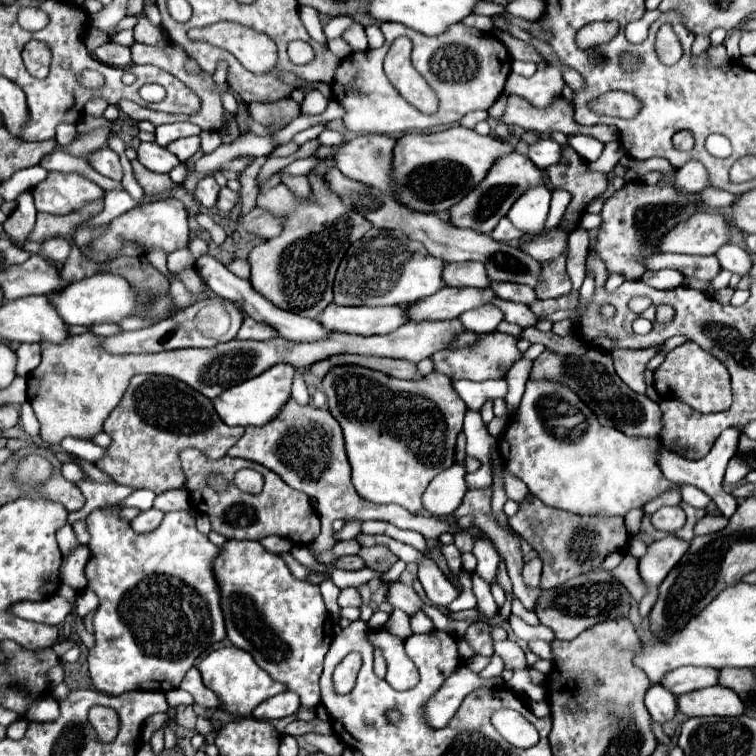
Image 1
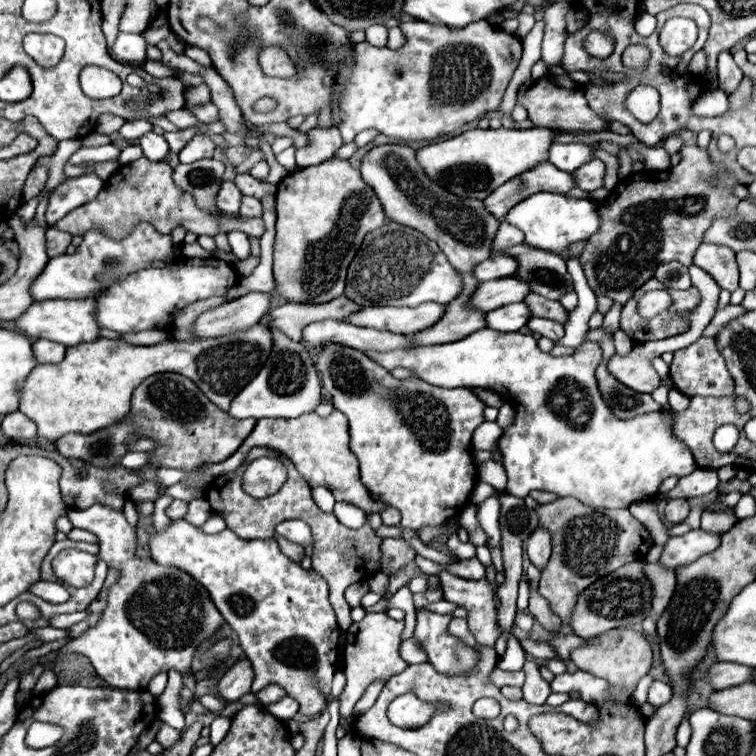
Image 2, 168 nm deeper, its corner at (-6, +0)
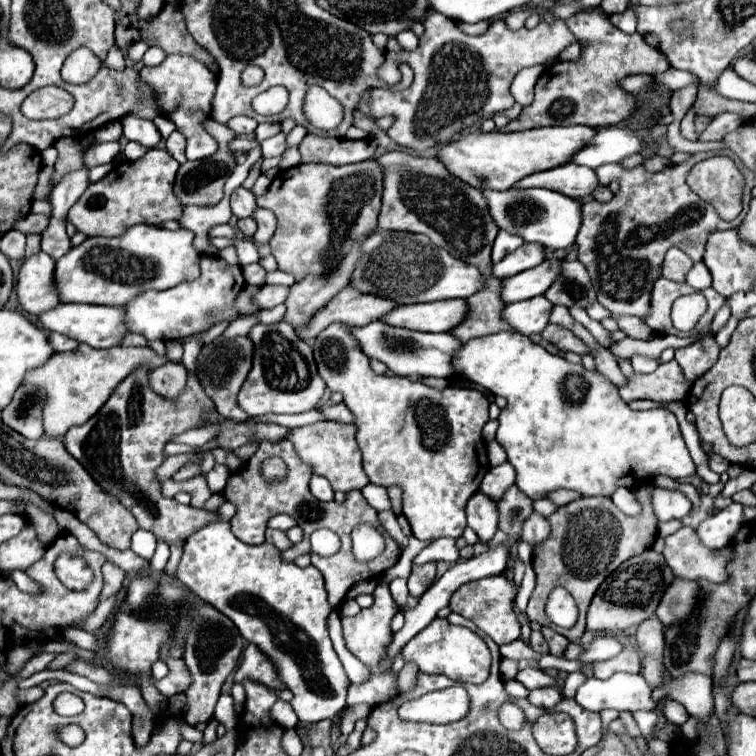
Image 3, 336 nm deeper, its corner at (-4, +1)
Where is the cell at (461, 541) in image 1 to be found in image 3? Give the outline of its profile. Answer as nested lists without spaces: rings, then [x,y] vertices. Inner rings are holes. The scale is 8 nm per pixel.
[[[474,494],[466,506],[468,526],[478,534],[482,542],[492,540],[498,530],[498,504],[486,494]]]

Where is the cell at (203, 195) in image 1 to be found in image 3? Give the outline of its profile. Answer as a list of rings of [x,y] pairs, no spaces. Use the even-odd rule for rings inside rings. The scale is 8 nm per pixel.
[[[236,188],[232,198],[230,198],[230,206],[232,206],[232,214],[236,214],[238,218],[246,218],[246,216],[252,216],[258,208],[256,204],[256,196],[246,190],[246,188]]]

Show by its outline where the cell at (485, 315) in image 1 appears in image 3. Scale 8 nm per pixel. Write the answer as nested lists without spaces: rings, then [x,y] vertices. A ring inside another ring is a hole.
[[[536,296],[530,300],[514,302],[504,308],[504,320],[514,326],[516,332],[522,332],[526,336],[540,334],[548,326],[548,318],[552,312],[552,302]]]

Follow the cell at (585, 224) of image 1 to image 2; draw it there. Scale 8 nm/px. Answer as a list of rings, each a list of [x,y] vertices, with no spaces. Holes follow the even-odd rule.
[[[540,193],[520,201],[512,211],[508,211],[506,221],[524,231],[528,245],[556,253],[564,253],[570,243],[586,241],[600,231],[600,215],[594,201],[574,199],[556,193]]]

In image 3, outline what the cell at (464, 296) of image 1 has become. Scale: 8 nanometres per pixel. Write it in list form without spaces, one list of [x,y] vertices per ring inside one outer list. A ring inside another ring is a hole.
[[[544,260],[540,266],[502,280],[502,300],[512,304],[544,294],[562,274],[562,260]]]

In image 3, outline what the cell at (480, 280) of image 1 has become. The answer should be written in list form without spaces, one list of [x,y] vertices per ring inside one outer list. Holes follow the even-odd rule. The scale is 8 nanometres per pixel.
[[[522,244],[518,250],[514,250],[502,262],[498,262],[498,264],[492,266],[492,276],[502,280],[502,278],[514,276],[518,272],[524,272],[528,268],[534,268],[542,260],[546,260],[542,246],[538,246],[538,244]]]

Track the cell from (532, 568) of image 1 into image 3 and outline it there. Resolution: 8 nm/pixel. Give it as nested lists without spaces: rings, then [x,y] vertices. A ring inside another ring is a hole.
[[[532,512],[526,518],[526,522],[522,524],[520,538],[530,542],[532,546],[538,546],[538,542],[544,542],[548,536],[550,536],[550,524],[548,524],[548,520],[542,514]]]

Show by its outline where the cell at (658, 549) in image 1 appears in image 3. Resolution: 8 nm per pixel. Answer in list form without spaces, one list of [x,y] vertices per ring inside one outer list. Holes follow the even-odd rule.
[[[734,502],[728,508],[724,508],[724,510],[712,514],[710,518],[706,518],[698,526],[698,536],[700,536],[702,544],[706,544],[710,548],[722,548],[722,546],[730,544],[734,534],[746,522],[742,510],[744,510],[744,506]]]

